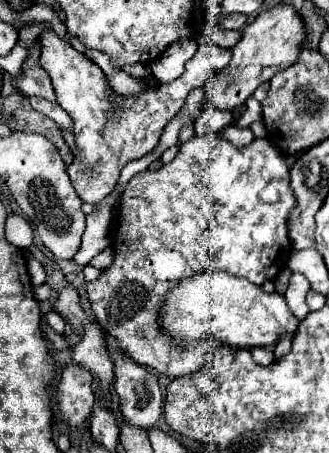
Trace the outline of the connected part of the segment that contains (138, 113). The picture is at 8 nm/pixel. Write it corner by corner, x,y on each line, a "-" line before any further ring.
53,31
43,33
41,37
41,67
49,73
51,85
57,97
57,103
67,111
67,115
73,121
73,135
77,151
73,153
73,163
67,167
67,173
71,177
71,183
77,191
77,195
85,203
99,203
105,199
117,185
121,169
135,159
141,159
149,153
153,153
159,145
159,139
163,135
165,125
175,117
175,113
183,107
187,93
193,87
205,85
205,81
221,71
229,59
229,49
221,49
213,43
201,45
197,53
189,59
185,73
151,91
141,91
139,95
113,95
113,101
109,101
109,83
103,75
103,71
87,59
83,53
73,49
69,43
59,39

